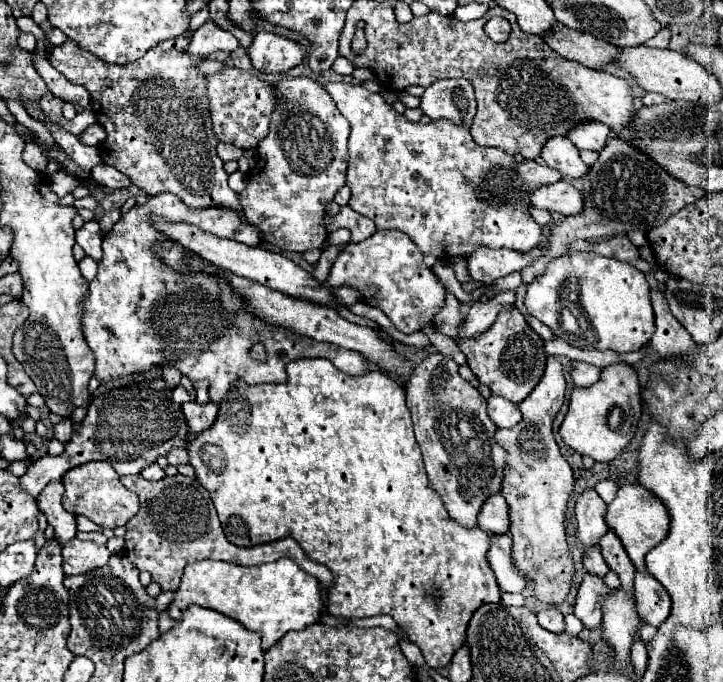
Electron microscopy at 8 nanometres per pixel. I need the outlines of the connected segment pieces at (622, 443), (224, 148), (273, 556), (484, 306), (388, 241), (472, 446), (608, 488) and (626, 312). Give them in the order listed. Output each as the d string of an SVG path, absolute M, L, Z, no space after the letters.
M610 364L602 370L596 384L572 390L570 408L560 426L560 436L582 456L590 456L596 462L612 462L632 440L640 414L640 382L636 370L630 364Z
M224 142L218 144L218 156L220 156L224 162L228 162L228 160L238 160L238 158L242 156L242 152L244 152L244 150L236 148L234 144L224 144Z
M136 474L136 476L122 476L120 482L126 484L126 488L140 498L138 514L130 518L126 524L124 552L130 554L130 562L138 570L150 572L152 580L158 582L162 590L176 590L184 568L190 562L198 562L204 558L224 560L240 566L256 566L256 564L266 564L288 556L298 566L302 566L308 574L316 576L324 588L332 584L330 570L324 564L316 564L314 560L310 560L300 548L300 544L294 542L294 538L278 540L266 546L264 544L252 546L252 548L238 548L230 544L220 528L218 514L214 510L214 504L206 488L202 488L202 484L196 478L176 474L176 476L166 476L158 482L150 482L150 480L144 480L140 474Z
M516 290L500 292L496 298L492 298L488 302L474 302L470 312L468 312L468 316L466 316L462 332L460 332L460 336L456 340L482 334L486 328L490 328L494 324L496 316L500 312L510 310L514 306L516 306Z
M400 230L376 232L362 244L348 244L332 264L326 282L330 288L340 288L344 284L354 288L364 304L380 308L404 334L432 326L436 312L446 304L446 289L422 262L418 246Z
M430 354L418 364L404 390L430 486L440 494L456 524L476 528L476 516L484 500L500 492L506 462L506 452L494 440L496 424L486 412L486 400L460 378L458 364L442 354Z
M602 480L596 484L596 492L600 494L600 498L610 504L614 498L616 498L616 492L618 492L618 486L612 482L612 480Z
M586 250L554 260L546 274L528 286L524 304L558 338L584 350L638 352L656 330L650 286L644 274L628 262Z

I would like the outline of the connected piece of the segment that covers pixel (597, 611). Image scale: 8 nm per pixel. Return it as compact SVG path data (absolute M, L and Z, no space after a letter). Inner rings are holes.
M586 574L578 590L574 614L584 622L584 628L598 628L602 624L602 600L606 600L610 588L596 574Z

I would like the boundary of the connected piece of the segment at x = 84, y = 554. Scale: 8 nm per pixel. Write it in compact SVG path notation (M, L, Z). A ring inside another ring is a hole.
M72 538L66 546L62 546L62 568L64 574L84 574L94 568L100 568L110 558L110 552L106 546L100 546L96 542L84 542L78 538Z

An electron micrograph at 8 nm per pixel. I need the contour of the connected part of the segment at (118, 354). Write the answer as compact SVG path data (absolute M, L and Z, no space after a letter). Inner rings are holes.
M170 192L156 194L148 198L146 204L136 204L128 210L128 214L114 224L114 230L104 236L102 250L104 258L98 264L98 276L90 282L90 294L84 300L84 318L82 318L82 332L90 346L90 350L96 356L96 370L94 376L104 384L110 380L116 380L118 376L128 376L134 372L150 370L152 366L174 366L184 376L188 376L192 382L196 380L208 380L210 384L210 400L220 402L228 390L236 388L236 382L242 380L244 384L284 384L286 364L300 360L300 358L328 358L338 370L350 374L350 376L362 376L366 374L366 358L360 352L350 352L346 348L338 348L336 344L316 342L306 336L298 336L294 332L288 332L278 326L270 326L252 314L246 312L242 298L224 282L218 282L214 276L182 276L182 272L170 272L158 256L154 256L152 244L156 240L164 240L164 234L158 232L148 218L150 216L164 216L170 222L190 222L204 232L210 232L220 238L230 238L248 246L256 246L260 242L260 232L256 226L252 226L248 220L240 218L238 212L232 212L230 208L204 208L194 210L188 208L178 196ZM252 344L264 344L268 350L268 360L258 362L250 356Z

